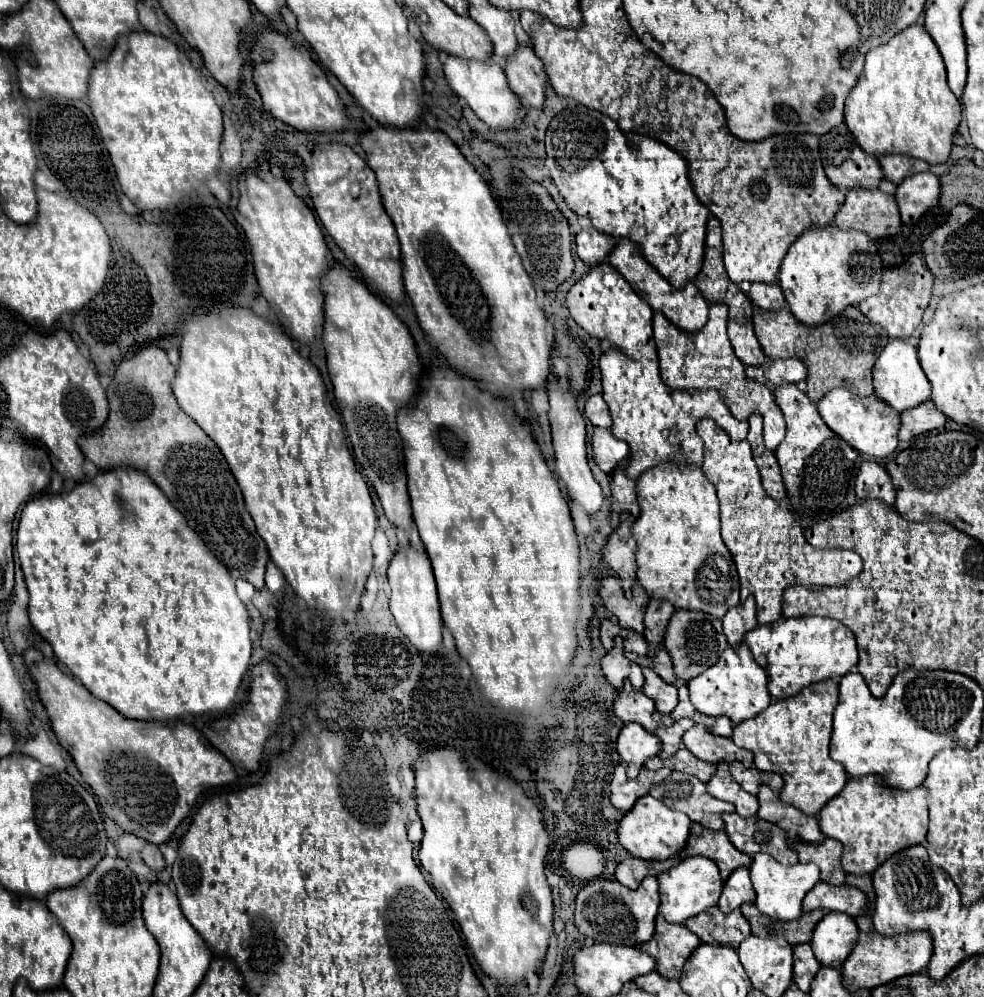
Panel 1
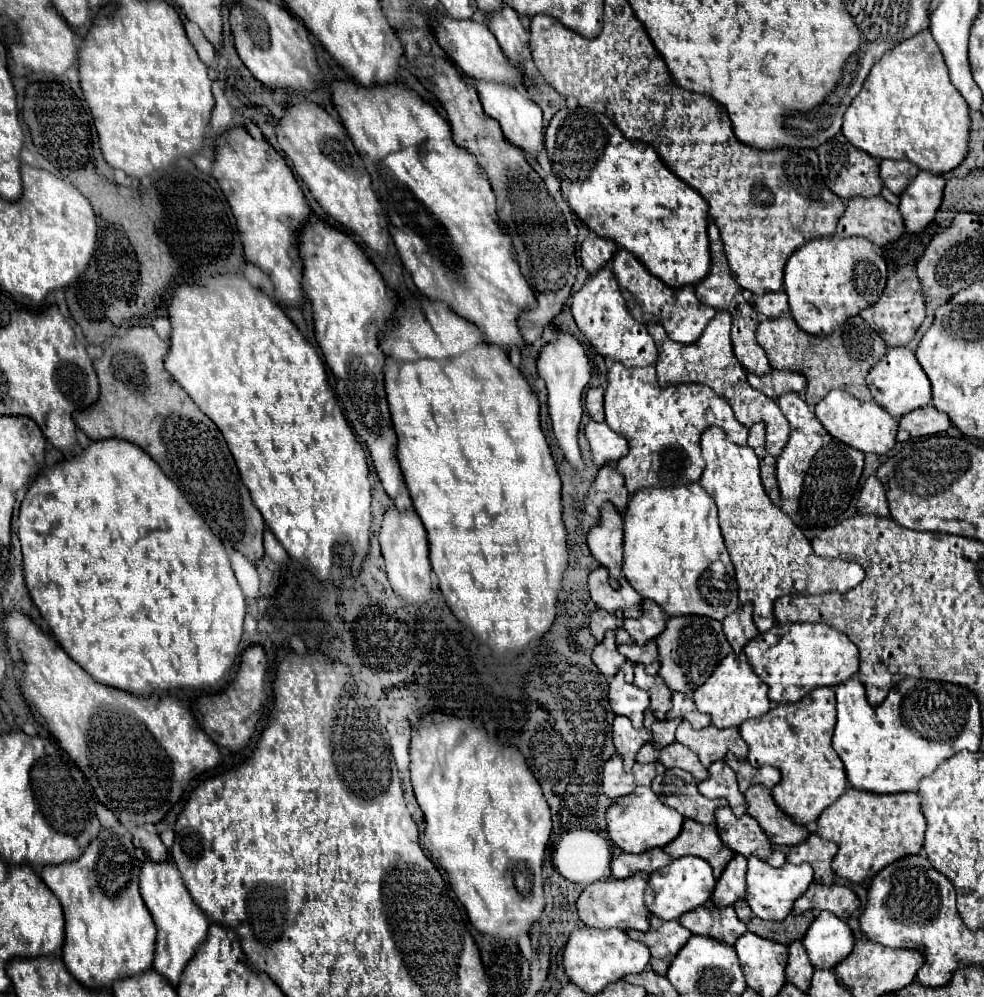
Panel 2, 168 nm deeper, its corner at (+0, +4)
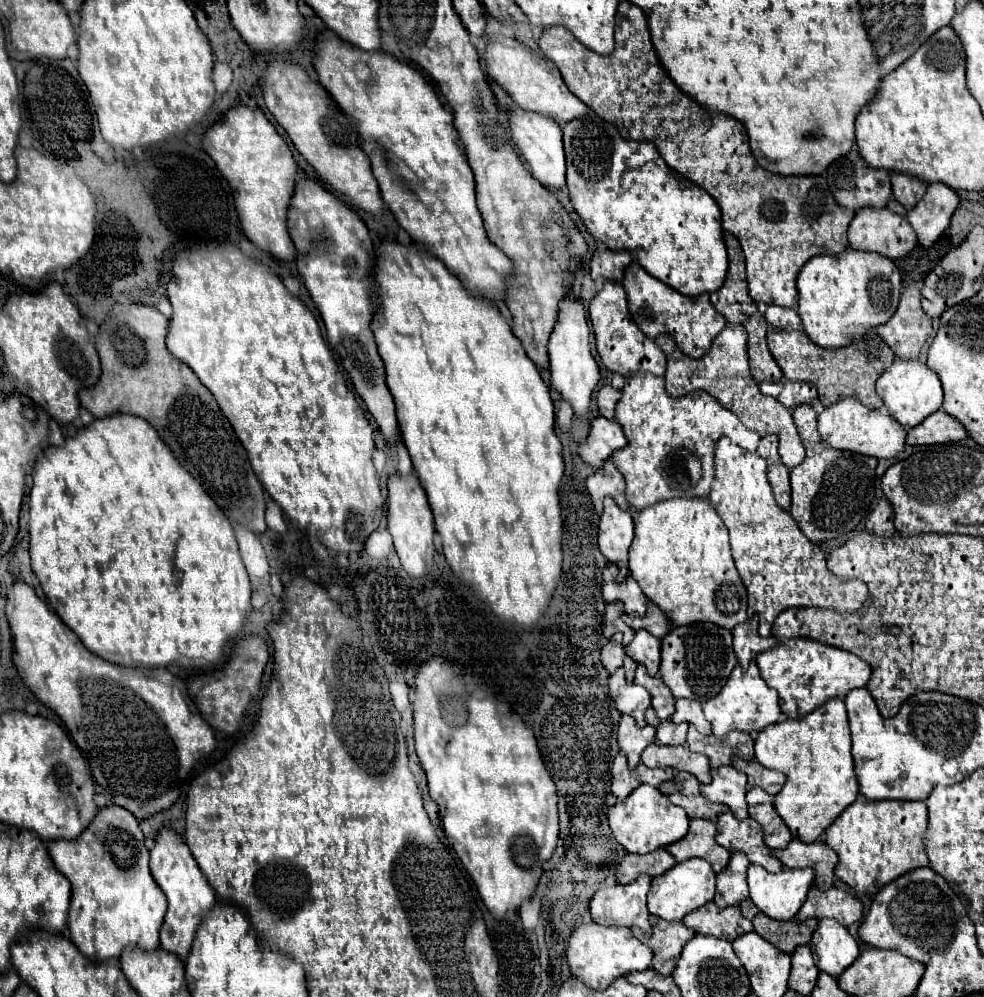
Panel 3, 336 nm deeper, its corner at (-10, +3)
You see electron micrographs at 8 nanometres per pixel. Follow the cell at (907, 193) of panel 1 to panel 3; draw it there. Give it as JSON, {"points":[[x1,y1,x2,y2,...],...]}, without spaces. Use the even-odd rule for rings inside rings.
{"points":[[933,183,927,187,925,197,907,213,907,219,923,247,931,247,941,237,941,233,949,227,957,205,959,197,947,185]]}

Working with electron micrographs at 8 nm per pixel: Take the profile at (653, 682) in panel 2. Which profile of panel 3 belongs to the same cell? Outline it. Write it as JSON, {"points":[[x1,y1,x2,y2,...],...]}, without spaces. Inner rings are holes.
{"points":[[645,665,637,667,635,683,641,685,641,687,645,687,649,691,649,695,651,695,651,707,655,709,655,713,657,713,657,717,661,721,669,719,675,713,675,697,671,695,671,691,667,689,667,685,659,677,647,675]]}

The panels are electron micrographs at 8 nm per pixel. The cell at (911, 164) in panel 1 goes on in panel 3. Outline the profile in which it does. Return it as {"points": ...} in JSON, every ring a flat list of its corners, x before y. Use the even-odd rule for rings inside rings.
{"points":[[891,173,891,183,893,183,893,197,909,211,921,197,925,195,927,185,913,175,903,175,903,173]]}

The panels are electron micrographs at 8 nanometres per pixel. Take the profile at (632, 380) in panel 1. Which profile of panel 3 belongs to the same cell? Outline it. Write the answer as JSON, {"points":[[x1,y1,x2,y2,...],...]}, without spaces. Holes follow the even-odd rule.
{"points":[[637,373,625,381,623,397,615,407,615,419,621,423,627,445,617,449,611,461,627,481,627,501,637,513,645,507,673,497,707,499,711,491,713,455,721,437,733,439,739,447,755,451,759,435,741,425,739,417,725,409,705,391,695,391,673,399,665,393,665,379,651,373]]}

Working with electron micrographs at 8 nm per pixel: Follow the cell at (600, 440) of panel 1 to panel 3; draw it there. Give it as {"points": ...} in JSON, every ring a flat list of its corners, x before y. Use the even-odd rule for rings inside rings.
{"points":[[595,417,591,421,589,435,585,441,579,443,577,453,585,463,593,465,595,469,601,469,603,461,609,459,615,449,621,449,625,445,627,445,625,433,615,419]]}

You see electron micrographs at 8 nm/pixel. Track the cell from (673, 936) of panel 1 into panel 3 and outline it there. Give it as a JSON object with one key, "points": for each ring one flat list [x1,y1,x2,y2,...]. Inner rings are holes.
{"points":[[651,915,651,927,653,933,649,937,643,933,643,937,639,939,653,951,651,967,661,975,671,975,681,957,681,949,695,935,695,931,687,929,679,921,669,923,655,915]]}

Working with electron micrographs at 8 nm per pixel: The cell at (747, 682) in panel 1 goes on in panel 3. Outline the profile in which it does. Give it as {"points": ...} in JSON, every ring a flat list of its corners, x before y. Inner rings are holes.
{"points":[[751,663,747,673,741,671,741,667,737,665,731,673,731,677,727,679,725,687,721,689,721,693,713,699,709,699,707,703,703,703,703,713,707,717,707,721,713,725,713,735,715,737,725,737,729,731,739,729,745,733,751,731,761,731,771,723,777,723,781,719,781,709,779,709,779,695,775,689,771,689,759,675,759,667,757,663]]}

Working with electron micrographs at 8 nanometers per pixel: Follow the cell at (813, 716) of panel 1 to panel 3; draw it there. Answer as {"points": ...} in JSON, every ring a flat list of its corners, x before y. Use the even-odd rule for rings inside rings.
{"points":[[841,699,827,701,803,719,787,719,763,729,755,741,755,759,763,767,785,773,787,781,775,795,775,809,793,837,801,841,817,841,859,795,847,711]]}

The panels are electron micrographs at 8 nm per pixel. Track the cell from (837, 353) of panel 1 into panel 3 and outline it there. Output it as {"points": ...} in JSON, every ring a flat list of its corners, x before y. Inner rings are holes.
{"points":[[875,329,867,331,865,337,859,341,841,347,841,349,823,349,817,347,805,333,801,331,771,331,767,335,769,351,777,365,781,367,783,375,789,381,807,381,813,383,819,391,819,401,823,407,829,407,837,403,843,397,855,397,869,409,883,407,879,395,875,393,875,381,881,377,881,373,893,363,895,355,893,351,881,341,881,337,875,333]]}

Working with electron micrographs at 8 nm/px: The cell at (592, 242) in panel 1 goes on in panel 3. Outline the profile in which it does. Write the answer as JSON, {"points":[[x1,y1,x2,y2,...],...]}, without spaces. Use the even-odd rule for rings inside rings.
{"points":[[597,249,591,259,591,277,603,277,607,281,621,283,625,267,631,263,631,255,627,251,611,251,611,249]]}

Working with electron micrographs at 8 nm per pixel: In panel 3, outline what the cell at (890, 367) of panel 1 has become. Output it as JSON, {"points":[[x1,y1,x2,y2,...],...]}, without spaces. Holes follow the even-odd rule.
{"points":[[895,359,893,365,877,379,877,395,881,397,889,415,897,423,901,423,903,429,913,429,931,413,941,409,941,403,943,403,943,389,941,389,939,377,935,377,935,373,919,359,913,359,913,361]]}

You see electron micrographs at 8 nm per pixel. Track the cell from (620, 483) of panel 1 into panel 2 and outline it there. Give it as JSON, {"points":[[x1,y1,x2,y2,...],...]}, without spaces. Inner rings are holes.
{"points":[[605,464,599,474,595,476,593,480,593,486,591,486,591,494,587,498,587,506,585,510,589,514,597,512,599,506,603,502,611,502,615,504,615,508,623,514,627,510,627,502,629,502,629,492,625,488,625,478,617,472,617,468]]}

